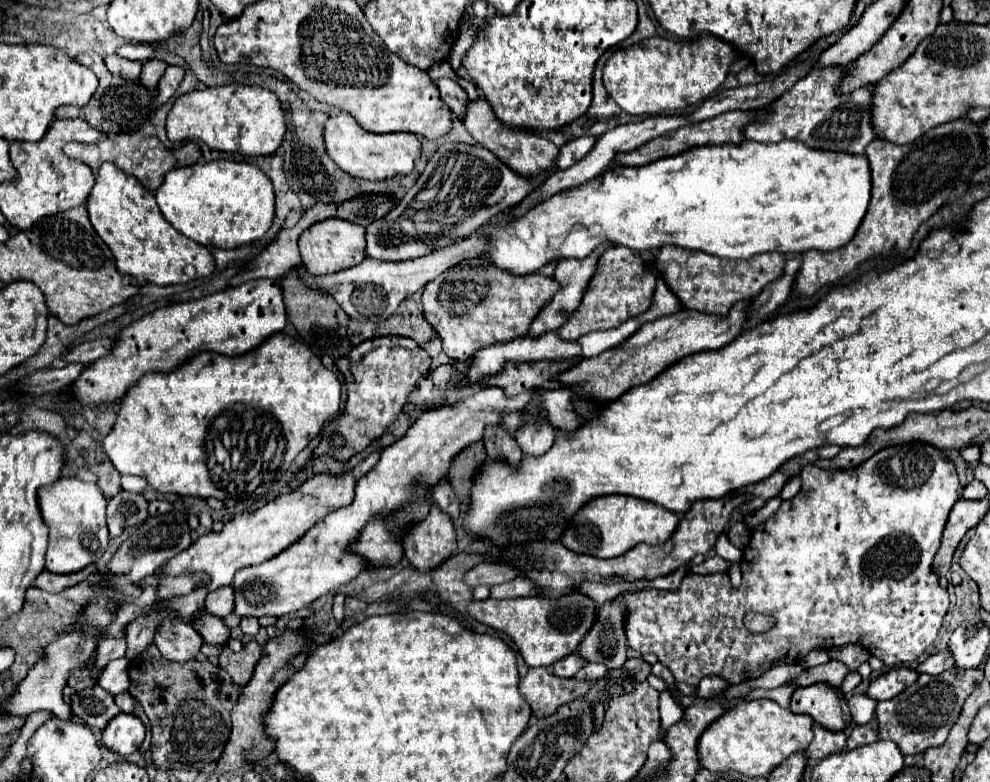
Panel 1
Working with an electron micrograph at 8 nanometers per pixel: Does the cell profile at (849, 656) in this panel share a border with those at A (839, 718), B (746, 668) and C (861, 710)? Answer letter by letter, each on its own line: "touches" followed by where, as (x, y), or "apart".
A: apart
B: touches (852, 643)
C: apart

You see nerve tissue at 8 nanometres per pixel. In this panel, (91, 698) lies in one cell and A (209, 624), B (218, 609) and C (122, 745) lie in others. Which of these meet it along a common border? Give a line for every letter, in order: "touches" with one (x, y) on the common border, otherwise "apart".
A: apart
B: apart
C: touches (111, 719)

